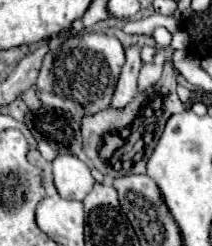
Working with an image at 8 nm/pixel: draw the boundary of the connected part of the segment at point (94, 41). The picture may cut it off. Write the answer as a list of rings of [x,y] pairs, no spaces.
[[[87,32],[65,40],[55,52],[47,52],[35,82],[37,98],[43,106],[63,110],[75,120],[105,110],[115,92],[119,72],[125,64],[123,46],[115,36],[103,32]]]

